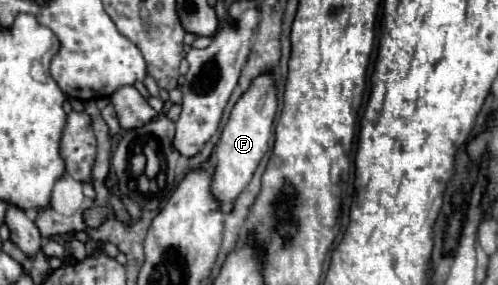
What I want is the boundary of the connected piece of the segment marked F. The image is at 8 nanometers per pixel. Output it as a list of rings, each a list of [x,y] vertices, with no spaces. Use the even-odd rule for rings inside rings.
[[[262,75],[250,85],[250,89],[240,97],[240,101],[234,105],[230,113],[230,119],[214,151],[216,161],[214,161],[214,171],[212,171],[212,197],[216,197],[216,203],[220,205],[220,211],[224,215],[232,211],[236,197],[246,189],[260,159],[268,151],[276,105],[278,103],[276,103],[274,81],[270,75]]]

